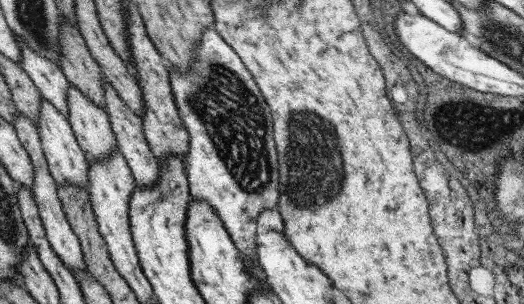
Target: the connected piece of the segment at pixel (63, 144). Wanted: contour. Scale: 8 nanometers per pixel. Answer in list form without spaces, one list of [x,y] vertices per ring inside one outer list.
[[[41,96],[39,102],[39,111],[37,118],[37,133],[39,134],[39,143],[47,162],[48,173],[55,180],[56,185],[76,185],[82,187],[86,192],[88,188],[88,170],[87,158],[85,152],[78,146],[73,135],[73,130],[65,116],[60,114],[59,110],[54,108],[44,97]]]

